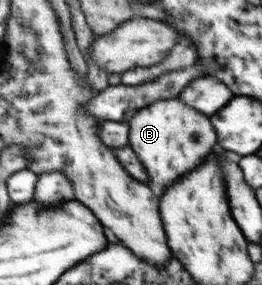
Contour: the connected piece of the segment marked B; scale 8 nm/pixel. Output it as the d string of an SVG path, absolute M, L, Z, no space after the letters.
M178 98L156 100L138 108L129 120L129 147L138 155L149 173L149 180L162 189L172 187L177 179L185 178L194 167L200 167L212 153L215 127L210 119Z

